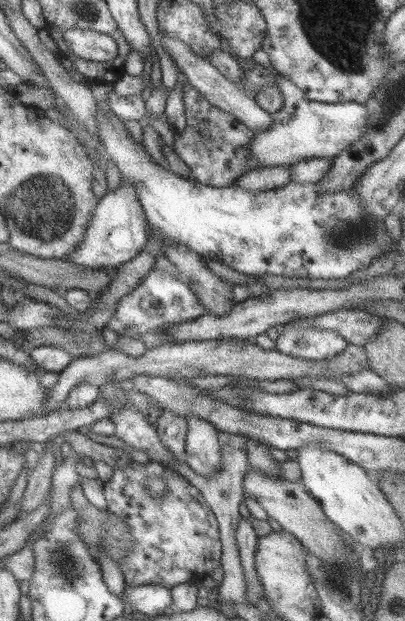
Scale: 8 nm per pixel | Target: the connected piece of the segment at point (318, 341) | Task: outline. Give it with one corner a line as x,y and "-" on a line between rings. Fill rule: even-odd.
283,328
278,332
274,340
275,351
290,355
304,360
313,360
315,362
329,359
334,355
340,354
346,348
346,341
337,335
334,331
321,328

